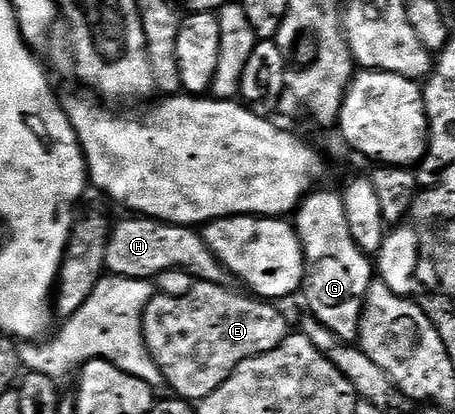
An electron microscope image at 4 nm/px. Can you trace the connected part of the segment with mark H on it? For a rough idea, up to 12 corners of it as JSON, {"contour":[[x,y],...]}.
{"contour":[[138,214],[105,250],[113,276],[154,281],[179,268],[205,284],[231,271],[194,227]]}

